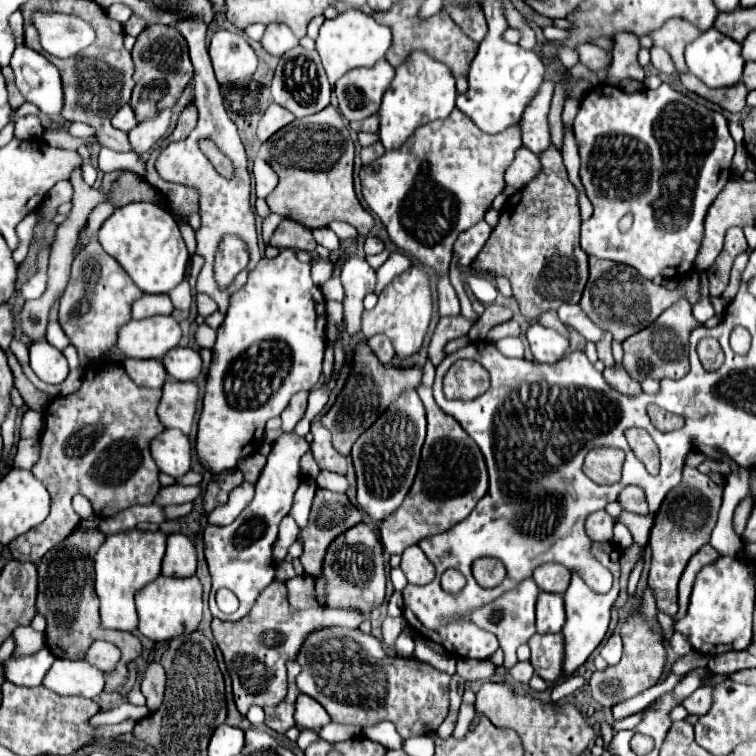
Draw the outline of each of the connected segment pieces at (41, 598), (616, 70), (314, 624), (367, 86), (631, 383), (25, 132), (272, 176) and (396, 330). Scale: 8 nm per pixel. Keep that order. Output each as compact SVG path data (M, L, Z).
M134 505L126 511L120 511L114 517L106 517L100 519L98 529L102 531L88 531L78 527L74 533L70 533L62 543L58 543L56 547L52 547L40 561L38 565L38 613L42 613L46 617L46 645L48 649L58 657L58 659L84 659L90 645L98 639L110 641L114 643L120 651L122 657L116 665L116 669L112 673L106 675L106 691L112 693L118 687L124 685L126 675L128 675L128 663L134 661L140 651L142 651L142 643L134 633L124 633L124 631L104 631L100 629L98 623L98 597L94 591L94 553L96 549L104 543L106 535L116 533L116 531L124 531L124 529L132 529L136 527L136 523L140 521L152 521L152 523L162 523L166 521L166 513L162 507L158 505Z
M616 33L614 35L616 47L612 51L612 65L608 69L610 75L610 85L618 85L622 79L636 79L642 81L644 79L644 69L638 65L636 55L640 49L638 37L634 37L632 33Z
M274 581L262 591L254 609L240 621L226 623L220 619L212 621L214 639L224 655L226 669L232 677L234 701L242 715L248 713L252 705L272 707L286 697L286 663L298 659L298 651L308 635L320 631L322 627L350 627L356 629L366 617L354 609L332 609L318 607L306 611L290 611L286 599L286 585Z
M380 59L372 69L352 69L336 81L338 107L348 121L360 121L374 115L382 95L394 79L394 67Z
M616 363L616 365L612 365L612 367L606 367L606 369L604 369L604 379L606 379L614 389L618 389L618 391L624 393L624 395L638 395L638 393L642 391L642 389L640 389L640 383L634 381L634 379L628 375L628 371L624 369L622 363Z
M26 115L16 119L16 129L14 135L20 139L40 139L44 135L44 127L40 125L40 119L36 115Z
M254 159L254 167L252 167L252 173L254 173L254 189L256 189L256 197L260 199L266 199L268 191L272 191L272 183L278 183L278 175L274 173L274 169L262 161L262 159Z
M410 267L378 295L378 303L372 311L362 313L362 333L366 339L370 339L376 333L386 333L396 349L396 355L408 357L422 347L430 315L432 315L432 295L428 287L428 275L420 267Z

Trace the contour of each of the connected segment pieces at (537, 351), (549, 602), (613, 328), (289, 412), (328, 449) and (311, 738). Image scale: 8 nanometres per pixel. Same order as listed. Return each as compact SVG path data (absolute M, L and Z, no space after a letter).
M532 325L526 337L530 343L530 351L538 363L554 365L564 357L568 349L568 339L564 339L556 331L542 327L542 325Z
M540 593L536 601L536 631L560 633L564 627L564 597L554 593Z
M590 257L590 279L584 289L580 309L594 321L594 325L598 325L604 331L610 331L614 339L624 341L628 335L634 335L640 329L648 327L662 311L666 311L670 305L674 305L682 297L686 297L690 305L696 305L700 301L698 271L690 271L688 277L684 277L682 285L678 285L674 291L666 291L664 287L654 285L646 277L638 275L634 267Z
M300 391L290 399L288 407L282 411L282 431L290 433L294 429L294 425L302 419L306 411L306 403L308 403L308 391Z
M318 419L312 421L312 435L314 435L312 455L318 463L318 467L344 475L346 473L346 457L340 455L338 451L334 451L330 431L326 431L326 427L322 427L322 423Z
M306 729L300 732L296 744L300 749L305 750L307 747L310 746L310 744L312 744L315 741L318 741L319 739L320 736L318 735L318 733Z

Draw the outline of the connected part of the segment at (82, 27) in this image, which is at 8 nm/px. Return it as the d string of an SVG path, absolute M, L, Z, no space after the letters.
M34 11L32 23L40 35L40 45L54 57L70 57L96 41L96 31L76 15L56 11Z

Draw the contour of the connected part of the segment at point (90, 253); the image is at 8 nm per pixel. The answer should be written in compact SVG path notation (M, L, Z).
M96 239L88 241L76 253L68 287L60 297L58 319L72 345L78 349L84 365L96 361L102 351L108 351L116 345L120 327L130 321L130 305L142 295L144 293L132 283L132 279L118 265L118 261L106 255L106 251Z

